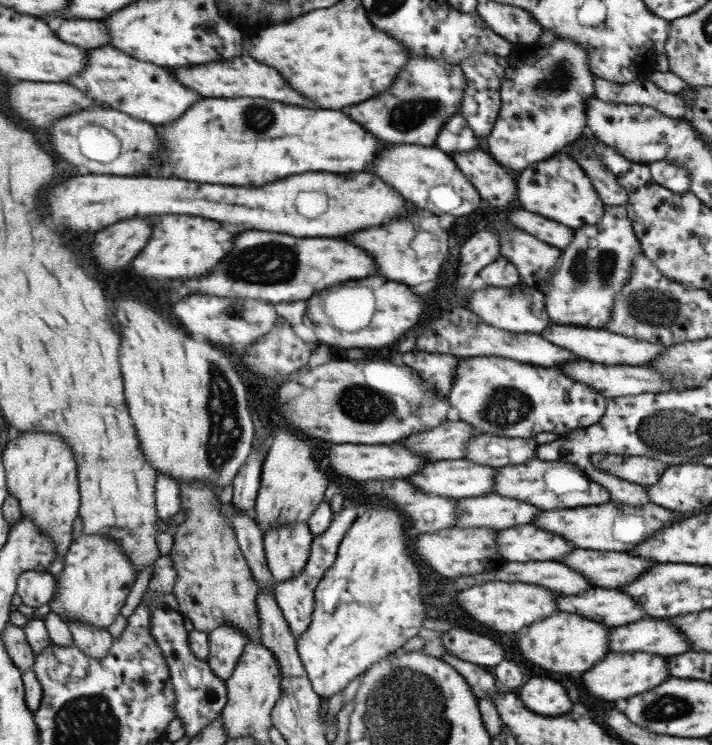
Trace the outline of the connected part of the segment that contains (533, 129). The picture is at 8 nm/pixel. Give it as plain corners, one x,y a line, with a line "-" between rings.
558,38
553,44
541,46
533,44
531,46
525,44
515,44
514,52
508,58
509,65
506,67
505,80
502,86
502,109
500,110
499,118
495,123
495,127
491,135
487,137
489,154
494,156
495,161
499,162
507,170
523,170
525,171
529,166
542,161
547,161
549,158
554,157
558,153
566,152
573,142
581,138
589,128
589,104
590,98
595,97
597,94
595,81
597,78
594,76
593,71
590,70
590,54
578,42
569,42
565,38

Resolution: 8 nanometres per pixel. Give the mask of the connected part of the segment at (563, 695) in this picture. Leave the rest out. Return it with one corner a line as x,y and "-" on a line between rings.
527,679
519,694
521,694
523,702
537,714
561,716
575,708
565,686
555,680

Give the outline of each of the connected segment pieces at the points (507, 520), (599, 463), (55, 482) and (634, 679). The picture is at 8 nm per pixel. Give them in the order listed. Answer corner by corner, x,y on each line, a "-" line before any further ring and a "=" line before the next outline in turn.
493,492
480,497
460,499
460,502
457,526
461,528
485,526
502,531
532,523
543,512
534,504
=
608,452
591,454
591,463
603,473
614,474
617,478
627,480
632,488
653,486
667,467
663,462
646,456
627,454
624,458
621,454
=
12,430
7,440
3,462
7,473
10,494
19,499
24,518
30,518
45,534
59,544
57,562
67,554
73,539
73,522
80,516
82,493
79,484
78,462
74,450
57,434
23,434
17,438
17,430
=
610,653
605,660
595,665
595,668
581,674
583,684
593,696
603,698
603,700
619,700
619,698
628,699
637,694
646,693
647,690
654,689
671,677
669,664
665,658
661,660
660,655
637,653

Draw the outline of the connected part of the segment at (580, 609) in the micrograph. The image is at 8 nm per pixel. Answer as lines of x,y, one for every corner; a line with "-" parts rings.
595,588
579,596
559,596
559,610
585,615
609,628
626,626
647,617
647,612
629,594

